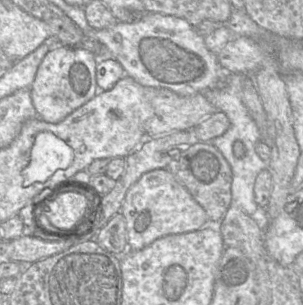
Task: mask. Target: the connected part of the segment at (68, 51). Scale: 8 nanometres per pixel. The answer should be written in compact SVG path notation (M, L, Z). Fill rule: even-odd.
M54 46L42 60L33 84L30 87L33 105L37 115L45 122L57 124L73 111L90 101L96 94L104 92L96 82L97 56L85 48Z

